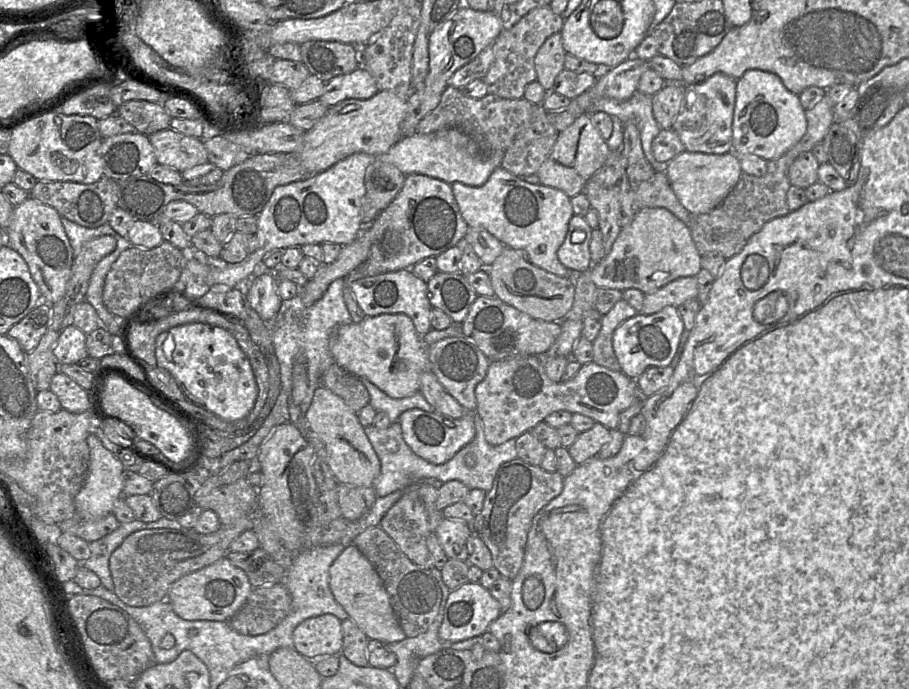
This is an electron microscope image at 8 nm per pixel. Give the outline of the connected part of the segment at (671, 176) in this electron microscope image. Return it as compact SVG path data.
M684 150L666 164L666 175L680 203L691 215L705 214L716 208L738 183L742 169L734 152L707 154Z

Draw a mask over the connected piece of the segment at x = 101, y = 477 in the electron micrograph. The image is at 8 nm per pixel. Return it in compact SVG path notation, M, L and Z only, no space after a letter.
M95 433L87 437L89 469L86 481L74 499L76 514L83 518L102 518L111 514L116 501L123 497L123 470L121 461L104 447Z

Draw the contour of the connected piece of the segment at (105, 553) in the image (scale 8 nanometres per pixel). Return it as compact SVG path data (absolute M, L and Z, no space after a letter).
M161 517L154 522L142 522L134 519L128 523L121 523L110 534L89 542L90 557L80 563L80 566L92 571L100 579L101 585L114 593L114 585L109 571L109 557L111 553L122 543L122 541L131 533L149 528L184 528L177 520Z

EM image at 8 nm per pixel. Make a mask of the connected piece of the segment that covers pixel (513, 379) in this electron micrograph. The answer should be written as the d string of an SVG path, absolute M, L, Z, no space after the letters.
M509 357L490 361L485 378L475 388L476 410L474 413L481 419L485 439L492 446L501 445L510 439L518 438L525 432L530 432L548 415L558 411L582 414L609 430L615 430L620 424L620 414L634 401L636 387L636 381L628 378L623 372L613 371L593 361L582 365L570 380L553 382L545 372L543 357Z

